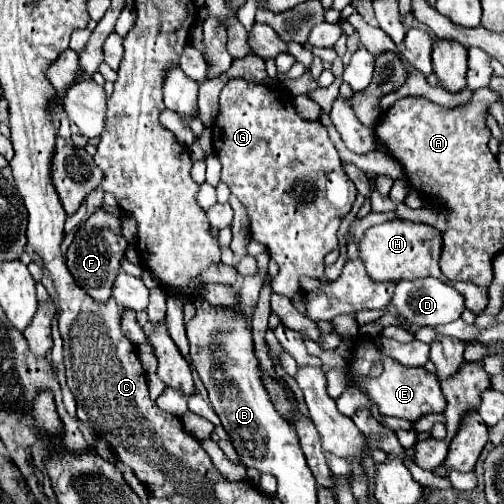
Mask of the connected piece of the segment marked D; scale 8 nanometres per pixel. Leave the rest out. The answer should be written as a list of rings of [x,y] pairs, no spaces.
[[[421,278],[421,280],[401,280],[397,282],[395,296],[391,302],[399,316],[409,324],[409,326],[441,326],[457,320],[461,312],[465,310],[463,296],[449,284],[443,284],[437,278]]]

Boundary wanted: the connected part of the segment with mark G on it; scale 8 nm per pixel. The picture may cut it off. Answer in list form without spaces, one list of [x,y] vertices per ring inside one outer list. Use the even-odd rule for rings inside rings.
[[[235,78],[235,80],[229,80],[225,84],[225,88],[221,90],[221,96],[219,96],[219,114],[217,114],[215,122],[213,122],[213,148],[215,148],[215,154],[217,154],[219,162],[221,162],[221,166],[223,166],[221,168],[221,182],[225,182],[229,186],[231,194],[237,196],[241,200],[241,204],[247,208],[247,216],[249,216],[253,240],[257,240],[259,244],[263,244],[267,248],[269,256],[279,264],[279,274],[271,280],[271,288],[277,294],[283,294],[287,298],[293,298],[301,290],[301,276],[323,278],[323,258],[331,250],[337,248],[337,230],[339,230],[339,224],[349,214],[349,210],[351,210],[351,206],[353,206],[353,202],[357,198],[357,188],[349,180],[349,176],[343,172],[341,160],[339,160],[339,152],[333,146],[333,142],[329,140],[325,126],[319,120],[303,120],[303,118],[299,118],[299,114],[293,108],[291,98],[287,94],[279,94],[277,96],[277,88],[269,88],[265,84],[255,84],[255,82],[247,82],[243,78]]]

